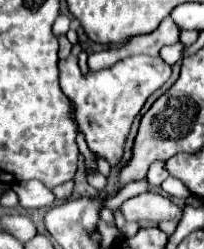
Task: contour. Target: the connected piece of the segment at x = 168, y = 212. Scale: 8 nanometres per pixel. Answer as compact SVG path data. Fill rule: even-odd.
M147 192L125 200L119 206L119 210L129 222L161 222L161 220L175 220L175 218L179 220L183 214L169 198L155 192Z

